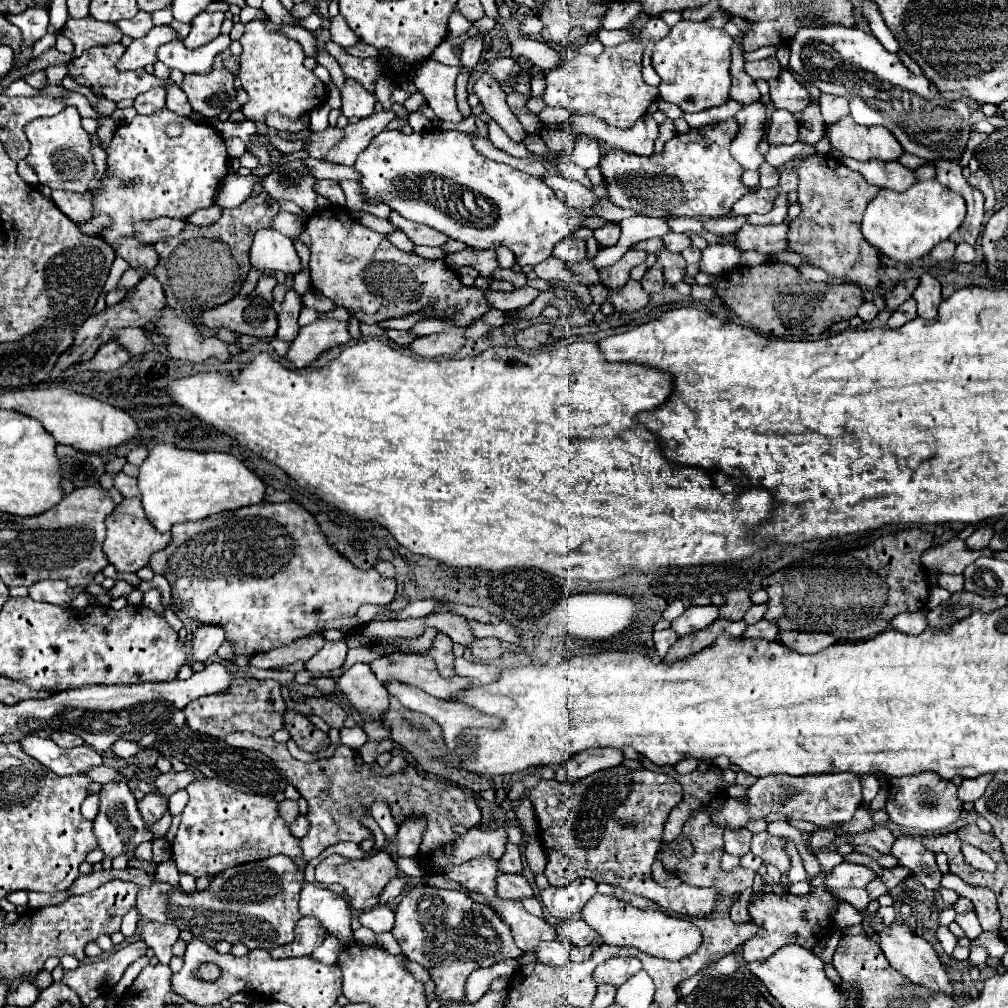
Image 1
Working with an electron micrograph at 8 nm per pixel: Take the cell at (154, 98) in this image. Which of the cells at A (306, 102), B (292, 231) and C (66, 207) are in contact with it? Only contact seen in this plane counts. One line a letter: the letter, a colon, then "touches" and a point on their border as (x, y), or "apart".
A: apart
B: apart
C: apart

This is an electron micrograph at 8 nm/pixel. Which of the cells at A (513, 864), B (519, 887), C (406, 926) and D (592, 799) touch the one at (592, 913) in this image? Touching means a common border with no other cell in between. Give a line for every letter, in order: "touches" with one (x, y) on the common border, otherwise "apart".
A: apart
B: apart
C: apart
D: touches (676, 914)

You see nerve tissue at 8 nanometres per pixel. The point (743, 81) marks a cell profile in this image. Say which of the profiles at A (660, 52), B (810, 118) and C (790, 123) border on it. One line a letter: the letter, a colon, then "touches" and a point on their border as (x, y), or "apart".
A: touches (729, 68)
B: apart
C: apart

